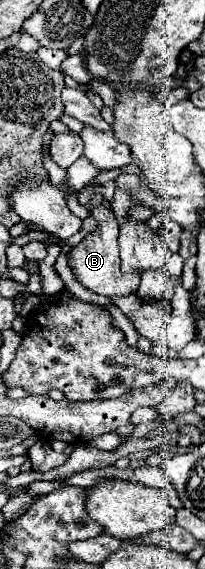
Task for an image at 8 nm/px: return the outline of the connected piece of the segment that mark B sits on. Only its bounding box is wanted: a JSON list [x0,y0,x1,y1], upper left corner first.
[69,203,141,297]

